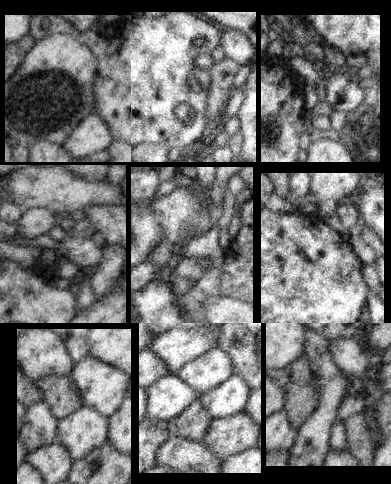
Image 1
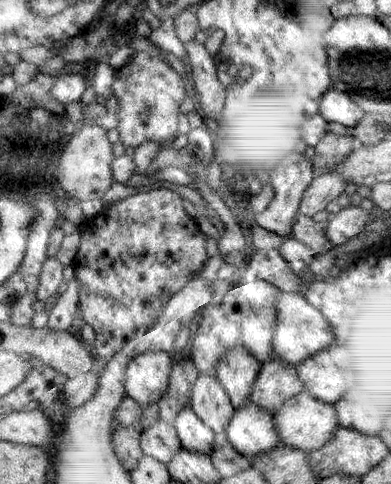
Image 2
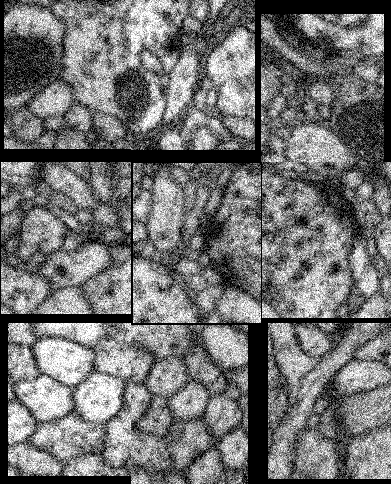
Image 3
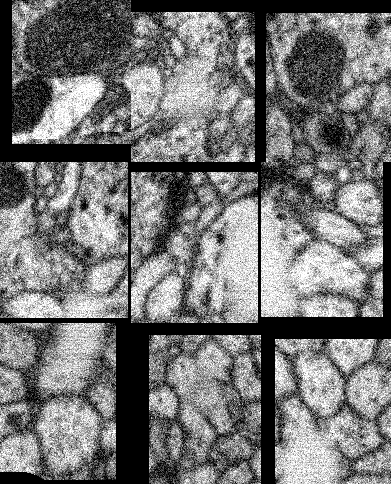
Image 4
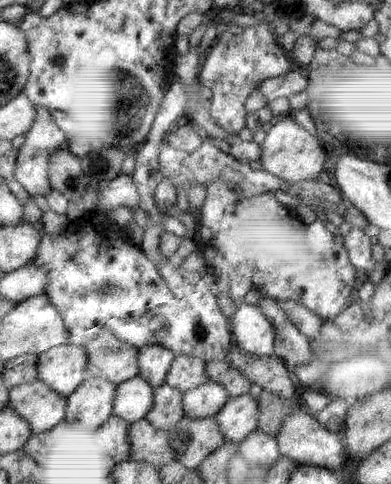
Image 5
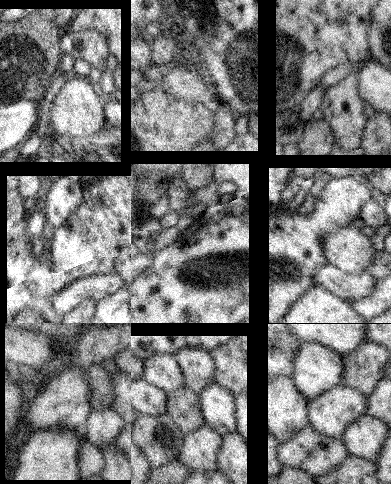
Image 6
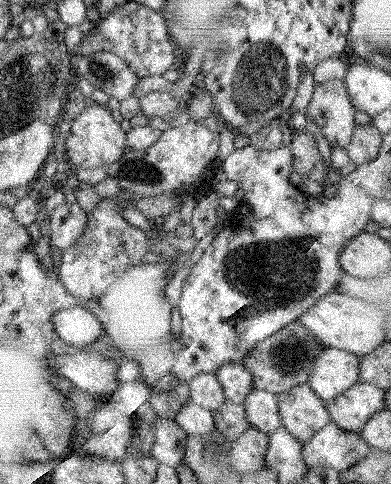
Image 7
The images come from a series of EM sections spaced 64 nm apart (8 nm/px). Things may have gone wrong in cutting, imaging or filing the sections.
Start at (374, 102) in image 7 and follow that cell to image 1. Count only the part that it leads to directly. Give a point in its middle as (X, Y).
(93, 136)

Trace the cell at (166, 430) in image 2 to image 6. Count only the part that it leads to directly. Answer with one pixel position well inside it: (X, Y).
(130, 398)

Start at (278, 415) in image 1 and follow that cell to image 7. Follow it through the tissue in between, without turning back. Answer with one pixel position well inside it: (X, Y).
(139, 471)

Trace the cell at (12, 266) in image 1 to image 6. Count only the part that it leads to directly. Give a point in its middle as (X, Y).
(389, 294)

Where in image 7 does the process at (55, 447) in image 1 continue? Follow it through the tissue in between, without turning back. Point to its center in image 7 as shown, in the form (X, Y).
(384, 431)

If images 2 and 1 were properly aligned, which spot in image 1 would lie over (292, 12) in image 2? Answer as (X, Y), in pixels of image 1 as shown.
(118, 37)

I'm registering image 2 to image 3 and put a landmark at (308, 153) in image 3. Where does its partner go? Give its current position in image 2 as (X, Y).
(98, 161)

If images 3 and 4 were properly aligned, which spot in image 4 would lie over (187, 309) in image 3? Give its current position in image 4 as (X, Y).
(205, 255)

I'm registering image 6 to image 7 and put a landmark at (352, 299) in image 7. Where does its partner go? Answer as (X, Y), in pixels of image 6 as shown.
(340, 300)

